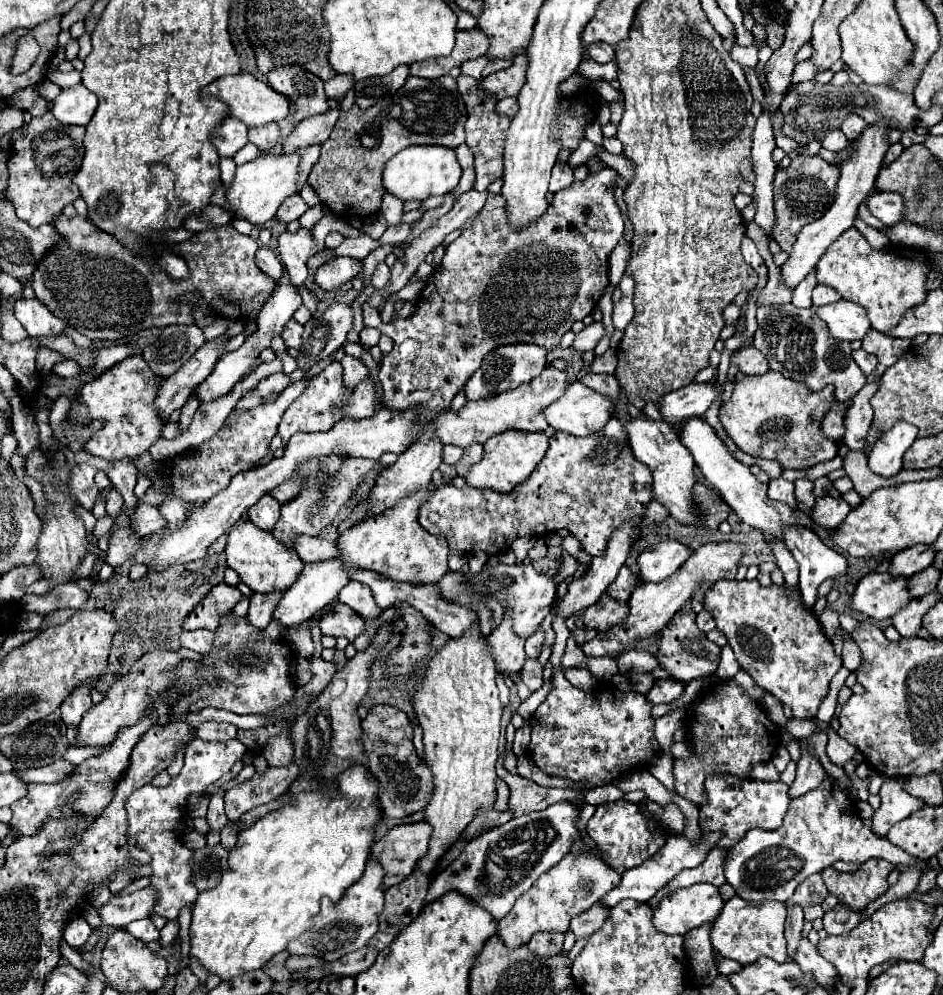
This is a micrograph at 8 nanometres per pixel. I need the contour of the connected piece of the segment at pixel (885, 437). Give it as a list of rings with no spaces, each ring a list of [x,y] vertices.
[[[899,421],[893,429],[883,433],[869,453],[869,469],[881,477],[893,477],[903,469],[903,455],[917,439],[917,429]]]

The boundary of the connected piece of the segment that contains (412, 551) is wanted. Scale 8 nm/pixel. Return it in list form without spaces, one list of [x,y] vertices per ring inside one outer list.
[[[431,481],[429,485],[425,485],[425,489],[413,493],[413,497],[403,497],[401,501],[397,501],[397,505],[389,507],[381,515],[365,519],[363,523],[345,531],[337,541],[339,555],[329,561],[307,563],[301,571],[301,577],[297,577],[291,589],[285,591],[273,613],[273,619],[285,627],[295,627],[303,621],[309,621],[313,613],[321,611],[337,599],[339,591],[351,581],[351,571],[357,569],[375,571],[393,581],[407,581],[413,585],[439,581],[441,575],[447,571],[449,545],[443,537],[429,535],[429,531],[419,525],[419,507],[429,501],[435,489],[437,485]]]

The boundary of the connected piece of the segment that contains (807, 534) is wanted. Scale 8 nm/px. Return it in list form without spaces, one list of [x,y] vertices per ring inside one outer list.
[[[787,525],[785,533],[783,533],[783,541],[799,565],[799,589],[803,595],[803,605],[807,605],[811,609],[817,601],[817,587],[829,577],[843,575],[847,571],[847,559],[843,555],[839,555],[835,549],[827,547],[811,529],[805,529],[805,527]]]

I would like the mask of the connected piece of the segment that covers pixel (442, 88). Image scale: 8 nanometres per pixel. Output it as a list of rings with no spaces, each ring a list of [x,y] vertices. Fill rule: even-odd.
[[[443,75],[441,79],[409,77],[389,99],[365,111],[353,105],[349,111],[339,113],[329,141],[321,145],[321,159],[313,165],[307,183],[337,217],[365,219],[375,215],[381,209],[381,197],[385,193],[385,163],[409,145],[443,145],[455,149],[465,141],[465,119],[465,103],[451,75]]]

